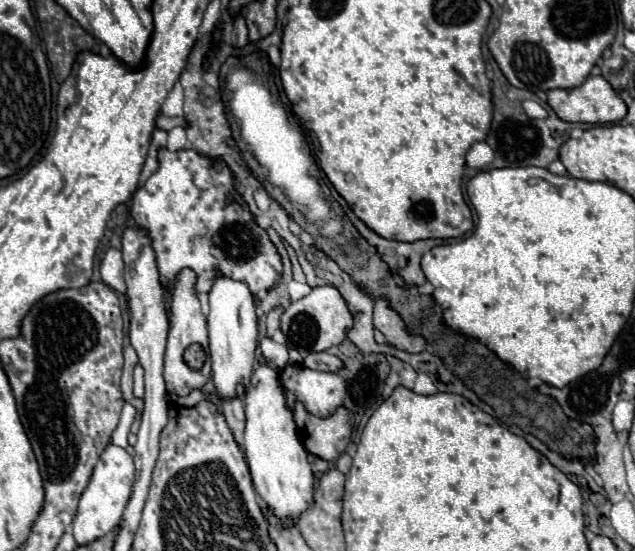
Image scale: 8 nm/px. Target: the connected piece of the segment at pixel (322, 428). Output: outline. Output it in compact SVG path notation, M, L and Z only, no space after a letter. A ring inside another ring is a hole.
M296 402L294 422L298 426L298 436L304 440L304 448L328 462L334 462L350 442L352 426L346 408L338 408L328 418L316 418Z

